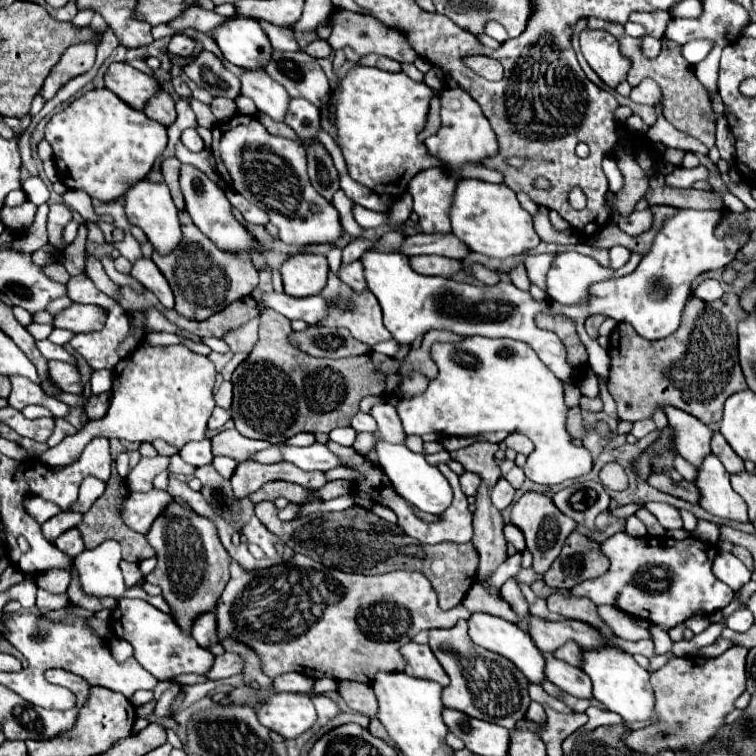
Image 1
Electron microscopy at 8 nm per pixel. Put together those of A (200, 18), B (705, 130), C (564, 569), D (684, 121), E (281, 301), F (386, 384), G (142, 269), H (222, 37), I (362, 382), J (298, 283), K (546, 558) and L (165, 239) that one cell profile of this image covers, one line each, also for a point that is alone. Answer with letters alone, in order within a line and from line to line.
A
B D
C
E
F I
G
H
J
K
L

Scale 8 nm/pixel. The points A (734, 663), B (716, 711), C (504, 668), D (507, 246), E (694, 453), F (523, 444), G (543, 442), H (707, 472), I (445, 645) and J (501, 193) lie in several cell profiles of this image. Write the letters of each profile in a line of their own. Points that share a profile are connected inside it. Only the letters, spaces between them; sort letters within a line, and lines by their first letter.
A B
C I
D J
E
F
G
H

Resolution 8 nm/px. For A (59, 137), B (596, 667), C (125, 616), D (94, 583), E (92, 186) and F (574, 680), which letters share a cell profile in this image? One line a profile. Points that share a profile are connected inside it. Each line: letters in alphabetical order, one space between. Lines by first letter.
A E
B
C
D
F

